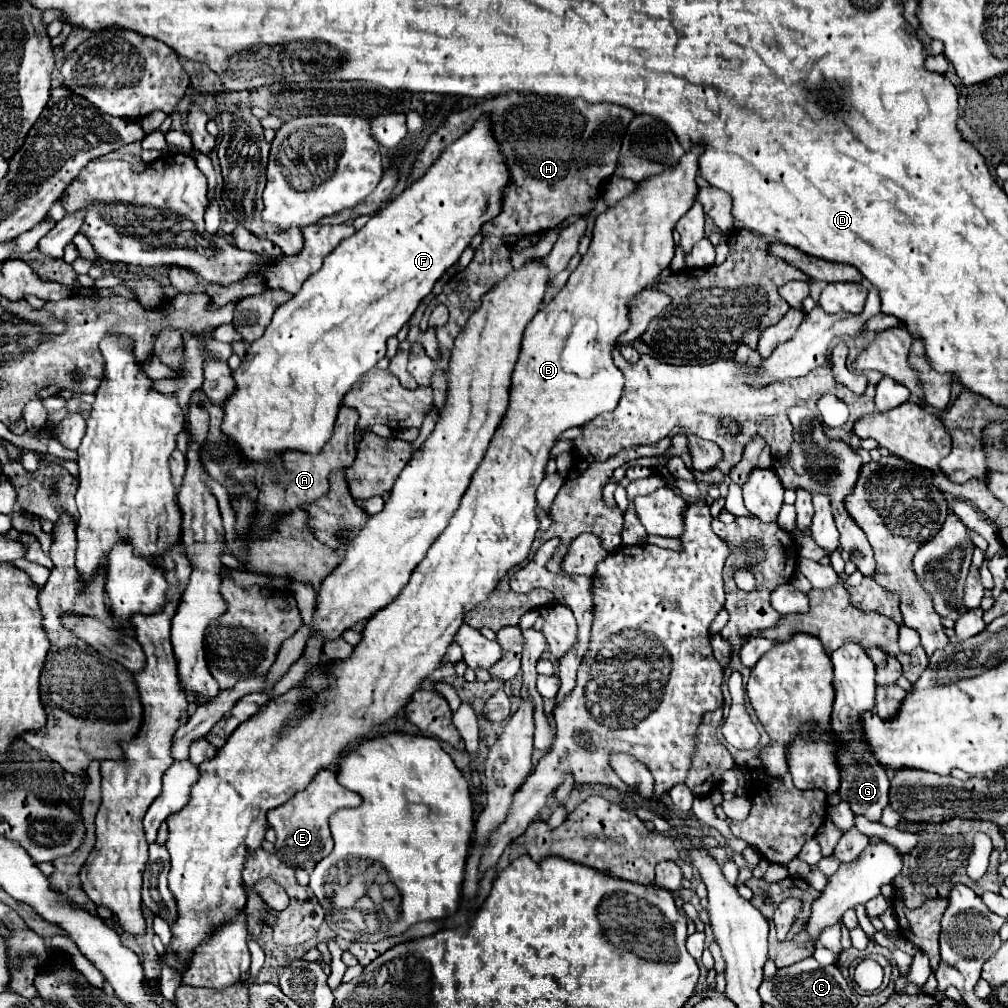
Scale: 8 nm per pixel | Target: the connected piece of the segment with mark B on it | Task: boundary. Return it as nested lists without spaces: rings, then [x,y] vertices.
[[[694,145],[684,153],[684,157],[680,157],[676,167],[668,169],[668,173],[642,179],[634,193],[598,215],[588,253],[572,271],[564,289],[560,289],[558,295],[536,313],[524,331],[520,357],[512,373],[508,411],[498,425],[490,447],[460,501],[460,507],[452,515],[448,527],[432,543],[428,555],[412,571],[412,577],[402,593],[366,623],[362,643],[354,649],[352,657],[330,661],[332,685],[316,697],[314,711],[298,725],[288,725],[288,713],[300,707],[302,687],[294,687],[286,695],[270,701],[260,715],[240,725],[216,757],[198,767],[200,779],[192,785],[188,805],[168,819],[168,851],[172,857],[168,885],[176,897],[180,917],[172,927],[172,951],[168,951],[162,961],[176,967],[180,973],[186,971],[182,963],[190,961],[192,949],[206,941],[216,925],[232,919],[246,905],[242,887],[244,855],[248,853],[248,845],[250,851],[262,847],[264,833],[268,829],[266,813],[302,791],[320,769],[332,767],[340,759],[344,747],[366,737],[372,725],[384,723],[396,715],[410,701],[420,683],[440,667],[448,645],[454,641],[456,629],[462,625],[462,615],[476,607],[476,603],[484,601],[510,567],[528,559],[538,531],[538,519],[534,513],[536,487],[546,477],[552,443],[556,443],[562,431],[580,427],[618,405],[624,375],[612,363],[612,349],[616,339],[628,329],[628,301],[638,291],[650,287],[656,277],[668,269],[674,257],[672,233],[680,217],[696,201],[696,173],[702,151],[702,145]]]

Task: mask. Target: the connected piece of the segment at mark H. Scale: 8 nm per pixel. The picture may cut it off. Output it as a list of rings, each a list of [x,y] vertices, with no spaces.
[[[504,93],[466,111],[452,113],[446,123],[440,125],[440,129],[430,137],[426,149],[418,155],[408,185],[424,175],[424,171],[436,161],[436,157],[448,143],[462,137],[474,125],[478,113],[490,113],[494,137],[502,153],[506,155],[512,179],[504,195],[502,213],[482,227],[484,241],[474,253],[480,257],[474,257],[472,267],[466,267],[462,273],[458,273],[438,297],[438,303],[444,303],[450,311],[448,323],[436,329],[440,361],[430,359],[424,349],[410,351],[408,355],[408,373],[416,379],[418,385],[430,385],[430,377],[436,367],[448,367],[454,337],[466,325],[476,307],[480,307],[480,297],[488,293],[488,289],[492,289],[506,273],[512,271],[510,251],[502,237],[540,233],[546,229],[554,229],[572,215],[588,213],[598,199],[602,181],[612,177],[616,169],[624,129],[634,117],[630,109],[612,103],[592,105],[584,99],[566,99],[536,93]]]

